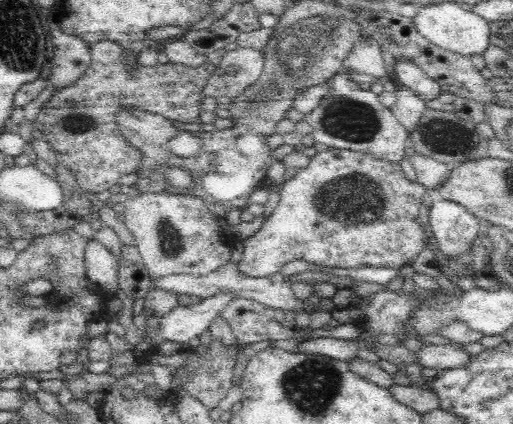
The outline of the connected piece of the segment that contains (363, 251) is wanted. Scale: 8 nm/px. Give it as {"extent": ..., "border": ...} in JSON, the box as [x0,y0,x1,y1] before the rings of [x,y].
{"extent":[238,148,429,277],"border":[[[329,148],[323,150],[317,155],[312,156],[309,164],[298,169],[295,176],[289,180],[285,180],[281,189],[281,200],[275,210],[268,216],[267,220],[262,224],[261,228],[254,232],[251,236],[243,239],[244,253],[241,257],[241,261],[238,262],[238,269],[245,275],[251,277],[267,277],[279,273],[279,270],[287,262],[292,260],[305,260],[310,263],[314,263],[322,266],[331,266],[337,268],[359,268],[359,267],[383,267],[395,269],[397,272],[405,266],[408,262],[415,260],[419,253],[426,247],[429,237],[429,231],[425,230],[416,218],[419,214],[419,209],[423,205],[423,194],[427,188],[423,186],[416,178],[414,180],[409,179],[407,174],[404,173],[401,163],[391,162],[384,158],[371,155],[371,153],[363,153],[363,151],[353,151],[351,149],[339,149]]]}

